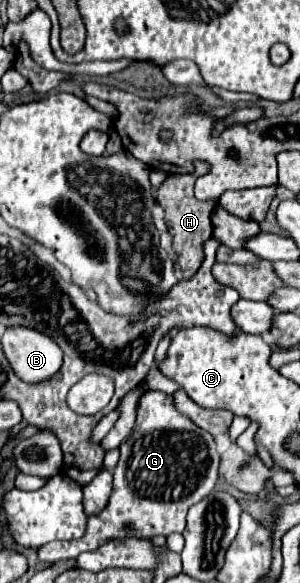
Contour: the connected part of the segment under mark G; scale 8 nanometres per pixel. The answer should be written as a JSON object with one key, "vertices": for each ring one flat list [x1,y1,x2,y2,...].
{"vertices":[[145,390,137,404,137,420,133,426,133,432,123,440,119,446,121,458,113,472,113,492,107,502,107,506,95,514,87,516,87,530,83,538,77,540,61,540,61,542,49,542,45,546,37,548,37,556,41,562,53,566,63,560,77,558,77,554,85,550,95,550,101,544,113,540,113,538,151,538,157,534,169,536,173,532,185,530,185,516,187,510,201,502,207,494,211,494,215,482,217,482,217,468,219,468,219,454,215,450,213,436,199,428,195,422,191,422,187,416,179,414,173,406,173,398,165,392]]}

